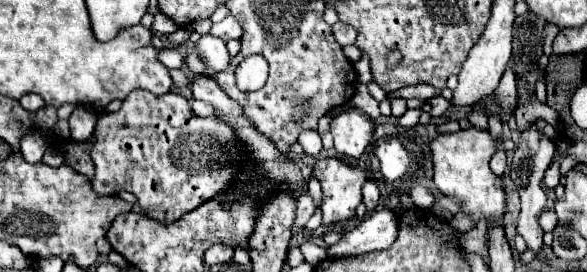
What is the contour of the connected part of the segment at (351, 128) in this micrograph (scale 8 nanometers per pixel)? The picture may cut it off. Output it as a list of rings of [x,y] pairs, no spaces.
[[[346,110],[338,116],[332,118],[332,124],[330,124],[330,132],[334,136],[334,150],[346,158],[360,158],[362,152],[366,150],[366,146],[370,144],[372,140],[372,134],[374,134],[374,122],[366,116],[360,116],[358,112],[354,110]]]

